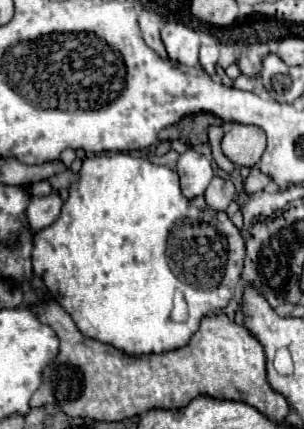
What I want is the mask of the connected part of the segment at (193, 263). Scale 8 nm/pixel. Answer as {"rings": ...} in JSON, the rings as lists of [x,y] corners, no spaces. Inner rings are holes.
{"rings":[[[112,153],[112,155],[84,159],[78,179],[70,185],[70,197],[64,201],[60,217],[52,225],[44,227],[42,231],[38,231],[34,235],[32,267],[34,267],[34,275],[38,275],[44,281],[48,291],[62,305],[62,309],[74,319],[76,327],[80,329],[80,333],[84,333],[84,337],[114,345],[120,351],[126,351],[128,355],[148,355],[148,353],[166,353],[166,351],[184,347],[190,341],[192,333],[198,329],[200,319],[204,315],[208,315],[210,311],[216,311],[216,309],[224,309],[228,305],[228,301],[234,297],[236,287],[240,283],[242,269],[244,269],[244,257],[246,257],[244,239],[242,239],[240,231],[236,229],[236,225],[230,221],[230,217],[224,211],[216,211],[216,209],[208,207],[204,197],[194,197],[194,199],[184,197],[180,191],[176,171],[172,171],[164,165],[154,165],[148,159],[134,159],[124,153]],[[176,299],[184,299],[184,307],[186,307],[184,321],[176,321],[176,317],[174,317]]]}

